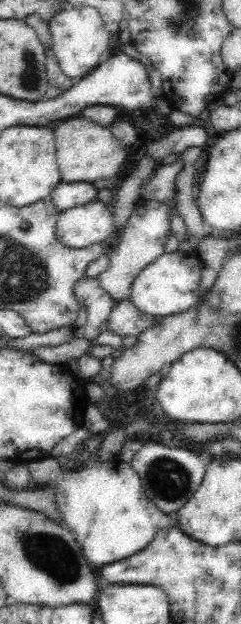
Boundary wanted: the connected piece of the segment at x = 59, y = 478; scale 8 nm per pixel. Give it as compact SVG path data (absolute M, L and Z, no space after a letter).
M54 457L48 462L32 461L25 466L33 487L42 488L44 480L48 480L54 488L63 525L78 540L93 568L133 556L143 550L157 532L172 523L169 514L147 500L139 475L124 460L94 462L75 472L68 467L62 469Z

